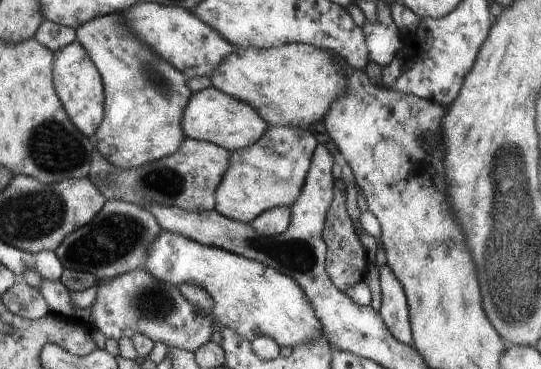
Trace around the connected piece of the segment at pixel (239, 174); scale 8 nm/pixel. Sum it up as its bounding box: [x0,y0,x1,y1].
[217,125,317,224]

